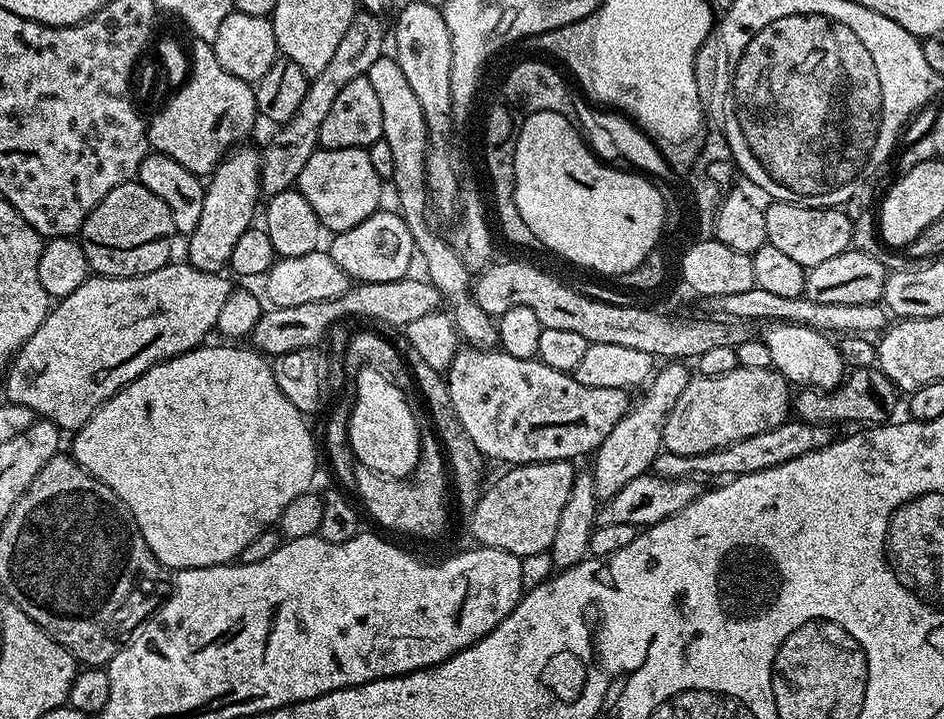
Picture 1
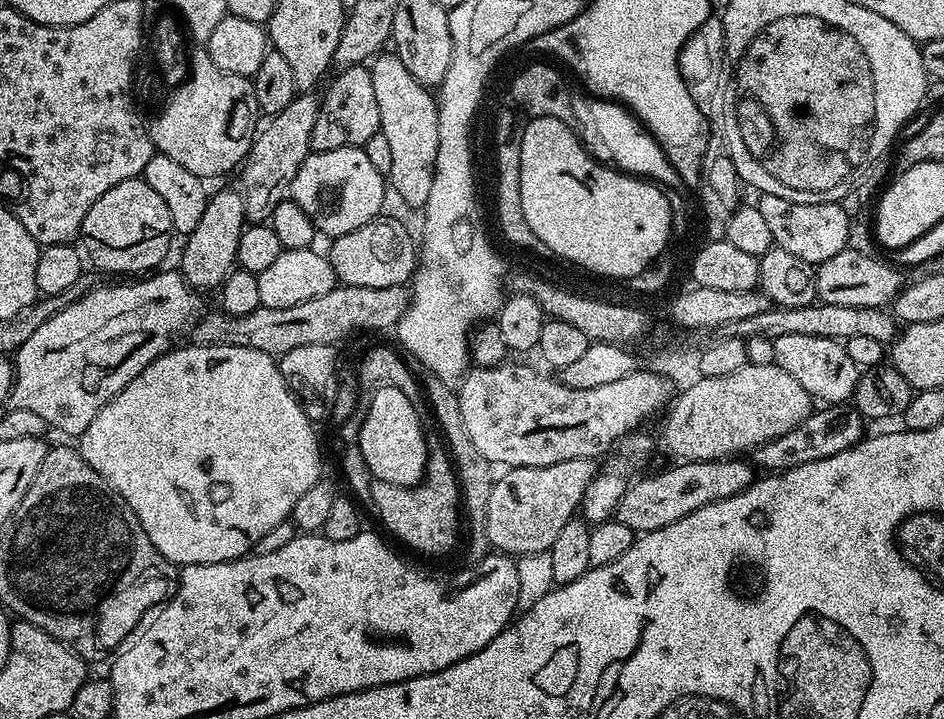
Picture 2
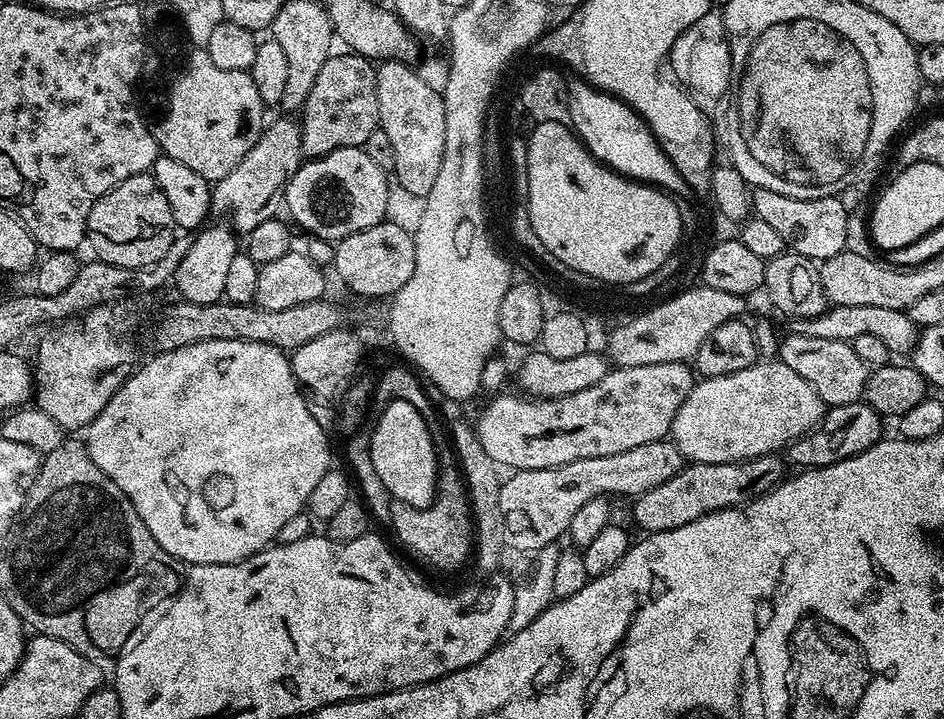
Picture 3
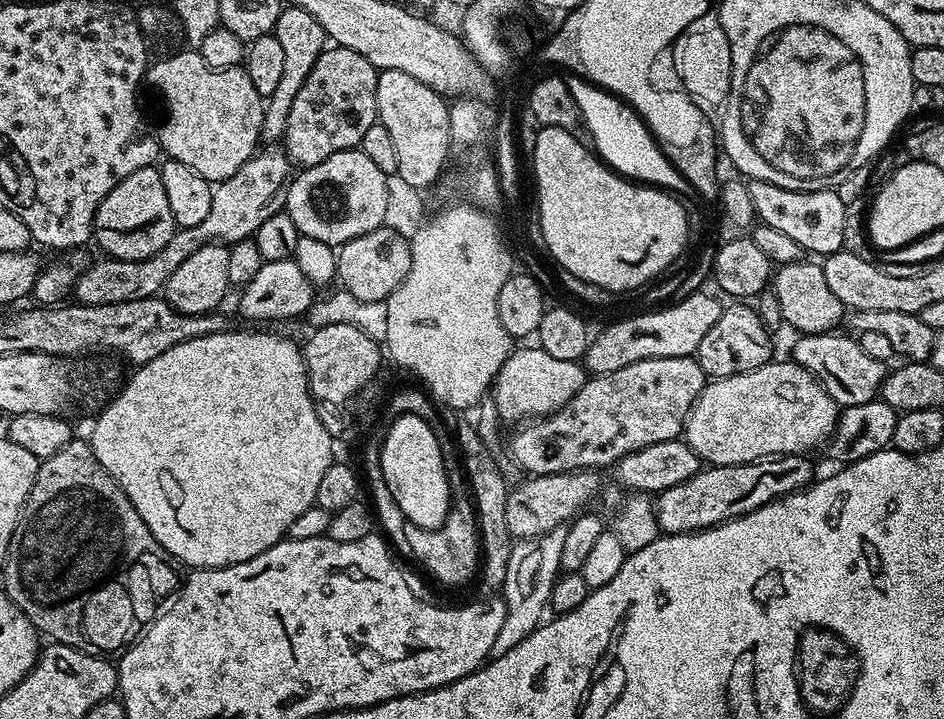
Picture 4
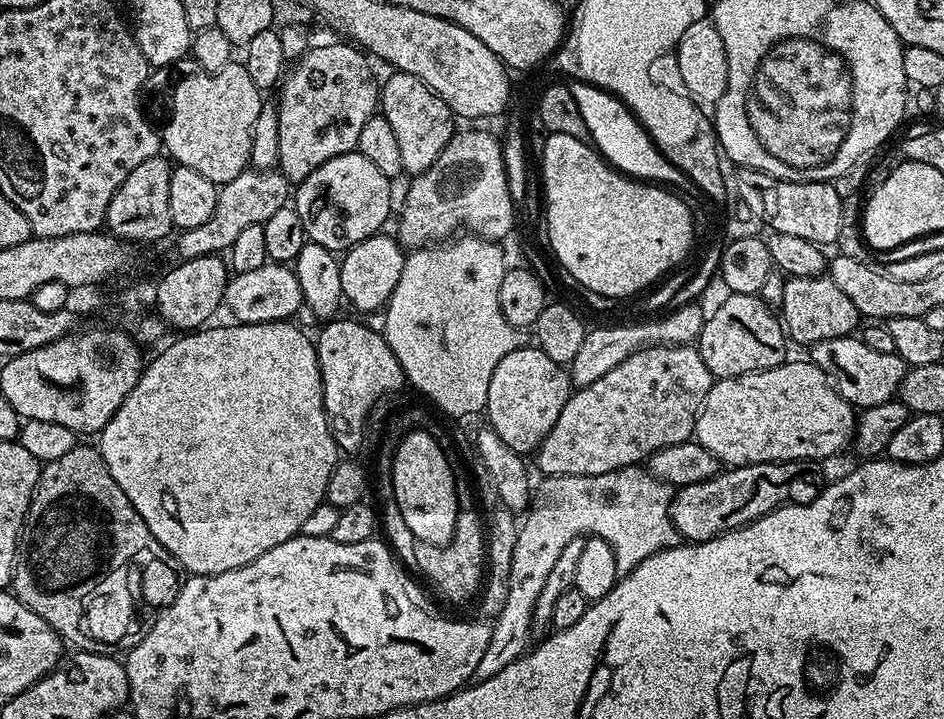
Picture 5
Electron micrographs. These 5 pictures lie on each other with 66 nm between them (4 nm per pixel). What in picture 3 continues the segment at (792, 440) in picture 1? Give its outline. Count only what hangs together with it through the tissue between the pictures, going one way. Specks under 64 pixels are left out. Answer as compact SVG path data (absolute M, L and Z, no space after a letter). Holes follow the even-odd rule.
M863 399L845 404L833 404L825 411L819 424L805 436L800 436L786 449L786 460L789 465L797 464L797 469L825 468L834 462L854 458L862 450L870 450L882 438L880 432L882 417ZM788 455L788 456L787 456ZM792 463L792 464L791 464Z

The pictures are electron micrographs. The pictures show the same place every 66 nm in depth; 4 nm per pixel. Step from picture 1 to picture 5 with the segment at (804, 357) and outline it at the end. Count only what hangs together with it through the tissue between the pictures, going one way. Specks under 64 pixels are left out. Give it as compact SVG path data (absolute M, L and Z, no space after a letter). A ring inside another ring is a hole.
M855 335L843 336L842 338L830 338L823 340L817 344L811 345L810 359L812 363L818 365L828 380L834 386L834 390L841 396L847 404L855 406L857 409L863 410L870 406L878 406L882 402L893 399L899 393L900 383L906 371L904 359L897 356L895 352L890 354L878 354L878 350L870 350L870 346L866 346L863 340Z

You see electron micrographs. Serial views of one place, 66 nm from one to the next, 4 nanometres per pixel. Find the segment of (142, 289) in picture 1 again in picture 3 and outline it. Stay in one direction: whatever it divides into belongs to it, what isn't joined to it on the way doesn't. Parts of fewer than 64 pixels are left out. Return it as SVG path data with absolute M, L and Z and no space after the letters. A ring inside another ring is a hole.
M121 305L96 307L52 329L38 344L34 369L34 402L66 432L83 431L131 376L136 360L130 314Z

